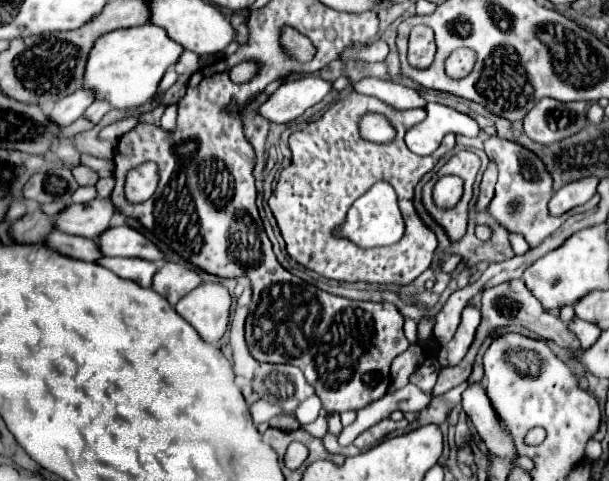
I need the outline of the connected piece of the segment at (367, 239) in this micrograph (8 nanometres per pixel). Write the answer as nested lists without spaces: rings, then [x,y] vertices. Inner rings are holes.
[[[386,180],[376,182],[364,196],[360,196],[350,206],[346,222],[344,222],[344,226],[342,226],[342,230],[338,234],[340,236],[344,234],[344,238],[352,240],[360,248],[390,246],[390,244],[398,242],[402,238],[402,234],[404,234],[404,220],[402,220],[402,214],[398,210],[398,204],[396,204],[396,192],[394,192],[394,188]]]

